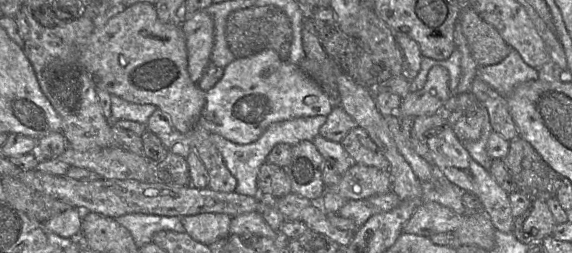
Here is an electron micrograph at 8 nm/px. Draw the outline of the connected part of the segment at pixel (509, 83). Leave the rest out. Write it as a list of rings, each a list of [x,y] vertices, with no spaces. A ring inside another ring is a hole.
[[[514,49],[500,63],[478,67],[476,76],[504,96],[518,85],[539,78],[538,69],[527,65]]]

